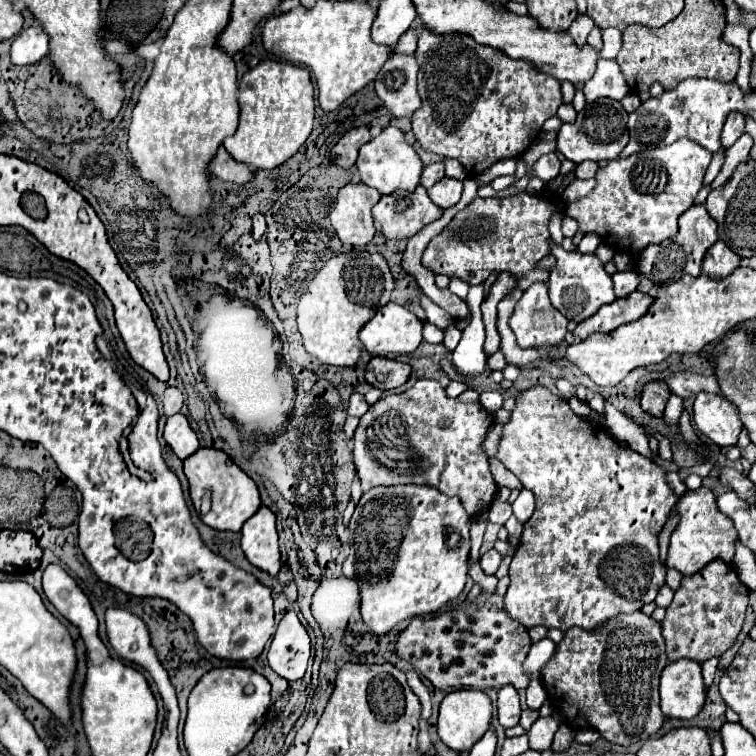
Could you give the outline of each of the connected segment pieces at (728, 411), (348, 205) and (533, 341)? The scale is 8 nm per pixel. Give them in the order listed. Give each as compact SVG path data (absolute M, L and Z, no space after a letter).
M699 392L693 404L693 420L699 434L717 446L735 446L743 430L739 410L721 394Z
M347 184L337 194L337 204L331 212L331 224L339 240L353 248L363 248L375 236L371 208L381 194L367 184Z
M535 282L527 288L523 298L517 302L515 312L509 320L509 326L517 338L517 344L521 348L535 348L535 350L547 350L553 346L559 346L567 334L567 324L569 320L549 302L549 292L547 292L547 282Z

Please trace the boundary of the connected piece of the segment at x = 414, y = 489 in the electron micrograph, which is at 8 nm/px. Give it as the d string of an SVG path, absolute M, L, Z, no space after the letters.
M377 486L361 496L349 522L351 552L343 562L343 576L355 580L361 590L361 616L375 634L387 634L403 620L427 616L457 598L467 580L471 518L457 496L441 494L433 486Z

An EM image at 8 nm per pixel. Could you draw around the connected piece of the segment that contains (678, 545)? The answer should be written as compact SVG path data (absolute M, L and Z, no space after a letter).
M701 486L697 490L687 490L683 496L677 498L673 510L679 516L679 522L669 540L669 556L665 562L669 568L679 570L683 576L691 576L715 558L731 562L737 532L733 528L733 522L717 508L717 500L709 488Z

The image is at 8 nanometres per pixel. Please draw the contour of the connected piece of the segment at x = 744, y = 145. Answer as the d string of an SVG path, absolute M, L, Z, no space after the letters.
M744 132L740 138L725 152L725 162L715 178L710 184L711 189L723 185L733 174L737 166L750 158L750 150L753 146L752 137Z

